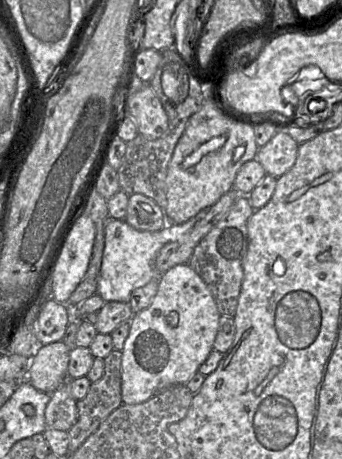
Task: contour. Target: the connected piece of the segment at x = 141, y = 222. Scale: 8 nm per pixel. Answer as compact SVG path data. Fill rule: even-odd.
M132 194L128 199L124 219L130 226L140 231L159 231L168 224L161 207L143 194Z

